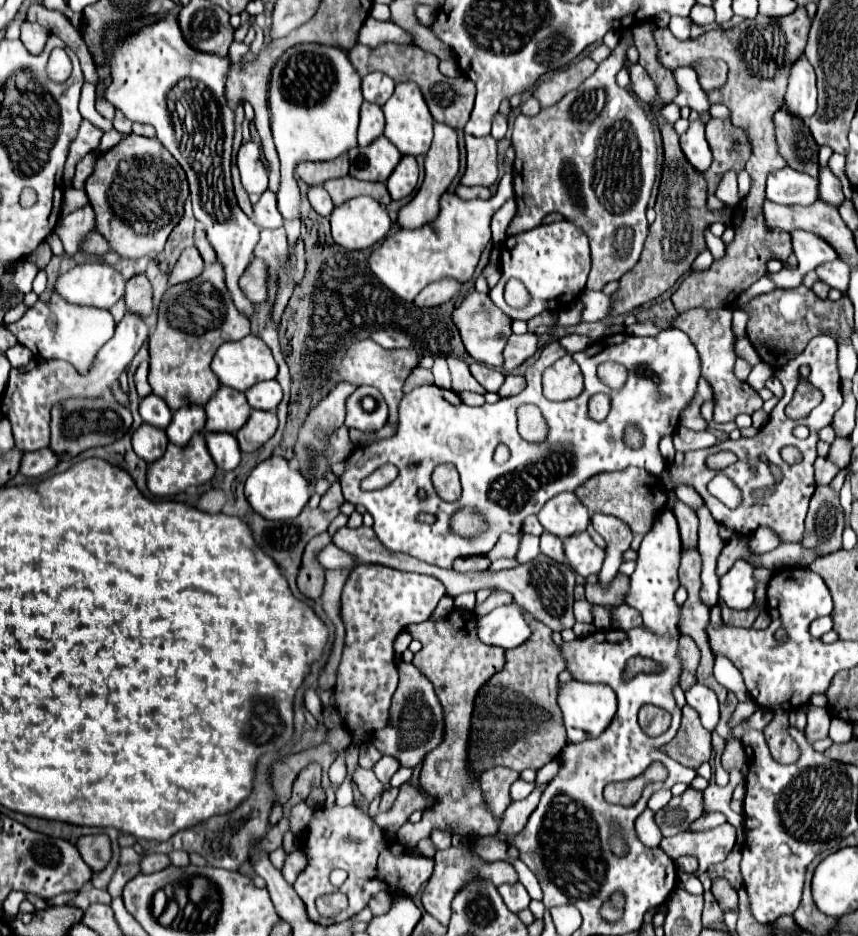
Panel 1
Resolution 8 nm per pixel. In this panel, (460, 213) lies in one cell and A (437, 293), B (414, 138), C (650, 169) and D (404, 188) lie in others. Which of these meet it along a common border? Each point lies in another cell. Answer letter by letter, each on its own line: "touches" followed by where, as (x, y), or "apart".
A: touches (437, 280)
B: apart
C: touches (513, 185)
D: apart

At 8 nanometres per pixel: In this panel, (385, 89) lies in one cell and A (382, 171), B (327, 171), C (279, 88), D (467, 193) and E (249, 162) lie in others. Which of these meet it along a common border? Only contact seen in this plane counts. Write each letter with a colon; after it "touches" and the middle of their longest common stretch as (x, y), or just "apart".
A: apart
B: apart
C: touches (361, 88)
D: apart
E: apart

